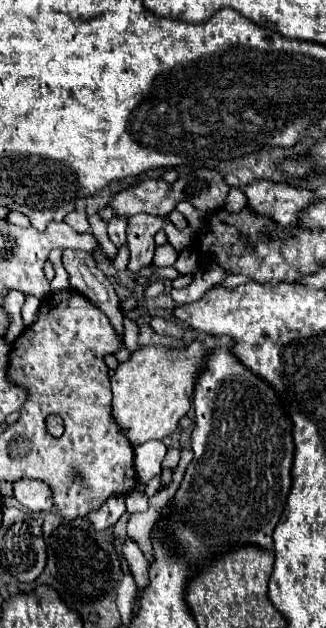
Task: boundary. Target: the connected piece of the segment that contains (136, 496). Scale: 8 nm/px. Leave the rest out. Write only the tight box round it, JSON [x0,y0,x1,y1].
[126,493,148,513]

